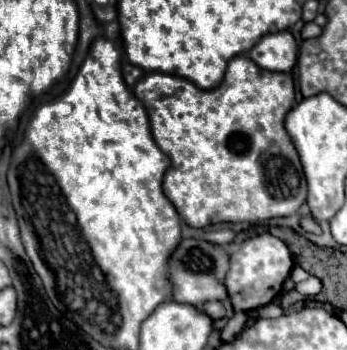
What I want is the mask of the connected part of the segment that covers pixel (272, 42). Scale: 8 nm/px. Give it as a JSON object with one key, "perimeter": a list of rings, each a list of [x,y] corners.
{"perimeter":[[[289,31],[265,35],[251,51],[249,57],[267,71],[289,73],[297,63],[297,43]]]}

